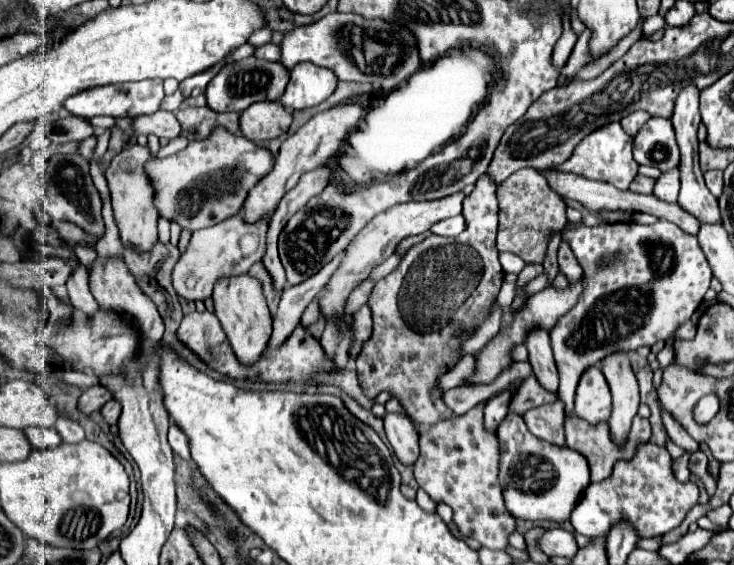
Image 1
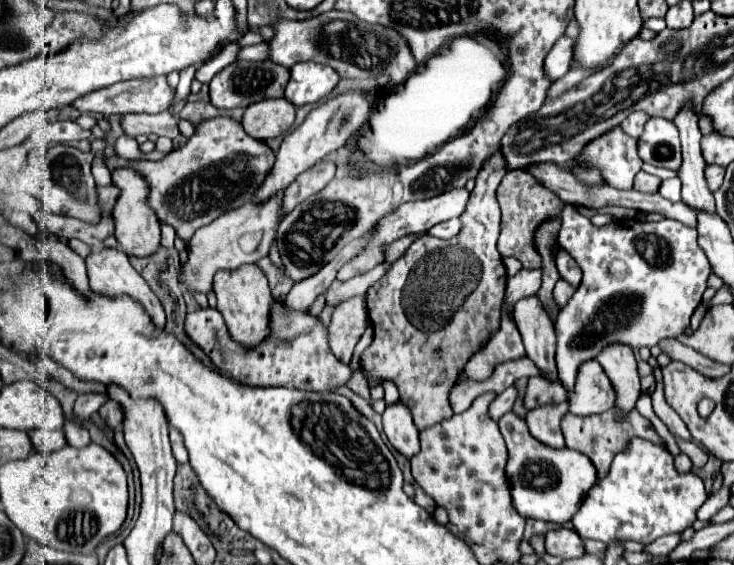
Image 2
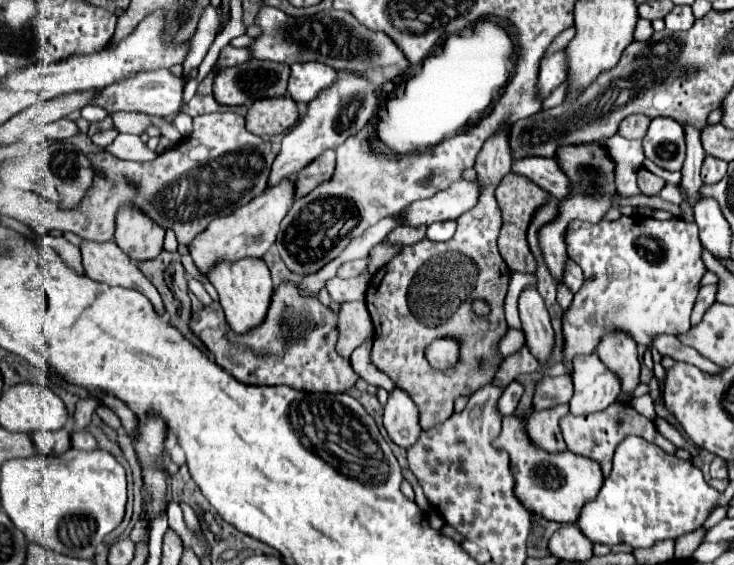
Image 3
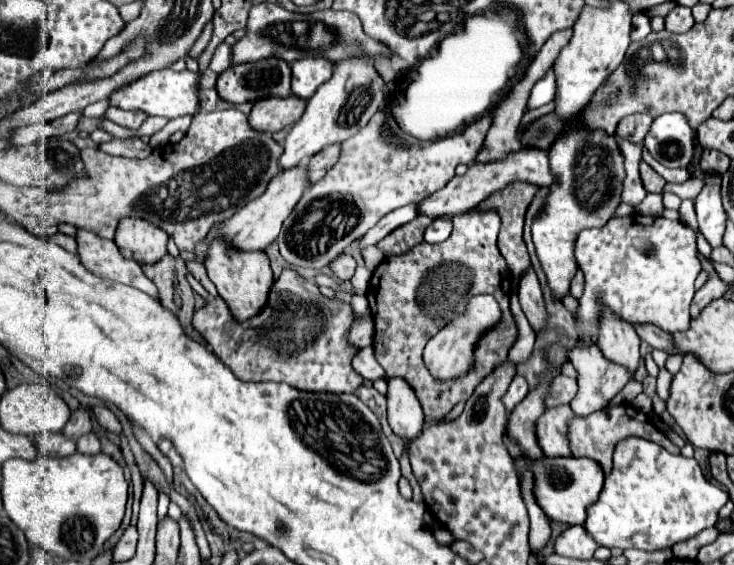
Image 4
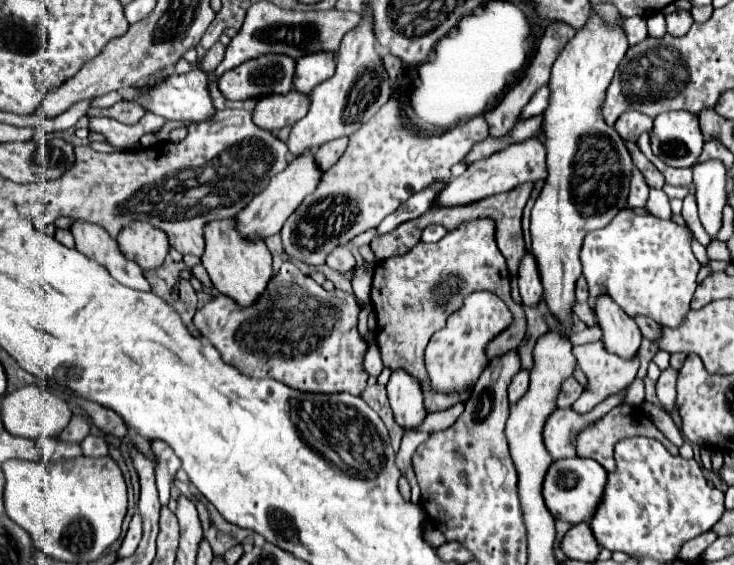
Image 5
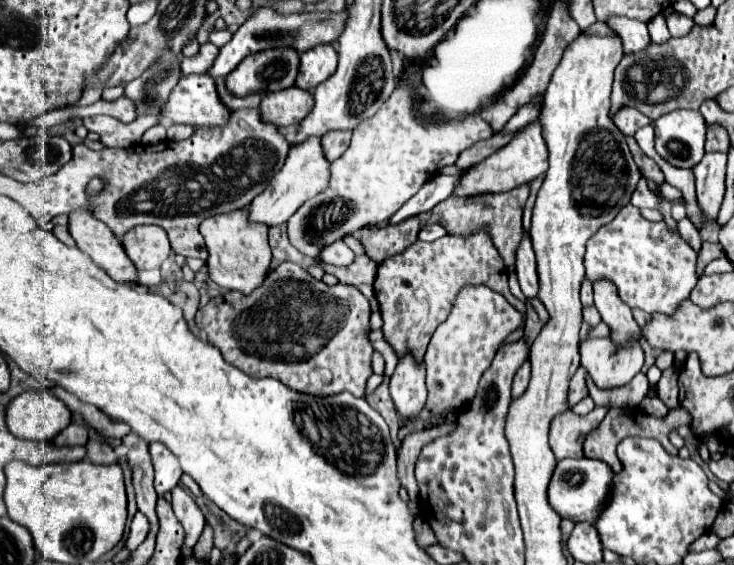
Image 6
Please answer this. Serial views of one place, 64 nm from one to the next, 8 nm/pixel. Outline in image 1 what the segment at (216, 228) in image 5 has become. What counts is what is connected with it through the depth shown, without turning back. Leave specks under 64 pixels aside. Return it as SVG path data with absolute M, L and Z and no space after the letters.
M248 272L244 276L228 276L224 280L220 280L220 284L216 284L214 288L214 308L216 308L216 316L222 322L222 328L238 356L238 360L242 364L254 364L264 346L270 340L272 334L272 316L262 292L262 282L254 276L250 276Z

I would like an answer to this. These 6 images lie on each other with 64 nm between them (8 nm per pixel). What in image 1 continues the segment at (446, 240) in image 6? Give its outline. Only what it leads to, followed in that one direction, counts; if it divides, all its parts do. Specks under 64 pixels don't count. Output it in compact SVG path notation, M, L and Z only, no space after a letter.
M488 174L480 176L472 194L464 198L462 216L466 230L460 236L446 242L446 238L430 234L402 256L394 272L376 282L368 300L374 332L356 356L356 370L366 396L374 400L382 390L394 394L420 430L454 416L442 400L444 392L436 386L438 378L462 360L464 340L492 314L504 282L496 250L496 184L488 180Z

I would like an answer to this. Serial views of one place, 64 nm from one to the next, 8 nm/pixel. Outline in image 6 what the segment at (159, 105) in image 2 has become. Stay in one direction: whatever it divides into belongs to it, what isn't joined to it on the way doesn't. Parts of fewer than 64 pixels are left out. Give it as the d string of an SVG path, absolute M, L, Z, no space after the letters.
M208 74L182 76L172 90L164 114L174 124L218 128L228 122L230 108L220 100L216 82Z

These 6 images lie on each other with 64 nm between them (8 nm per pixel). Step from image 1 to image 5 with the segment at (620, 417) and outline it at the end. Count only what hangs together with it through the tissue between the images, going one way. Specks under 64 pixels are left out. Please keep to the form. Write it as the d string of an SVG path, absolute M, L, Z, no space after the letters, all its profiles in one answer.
M600 296L600 300L596 300L596 318L604 332L602 342L608 352L622 358L634 358L642 342L642 332L634 318L628 316L610 296Z

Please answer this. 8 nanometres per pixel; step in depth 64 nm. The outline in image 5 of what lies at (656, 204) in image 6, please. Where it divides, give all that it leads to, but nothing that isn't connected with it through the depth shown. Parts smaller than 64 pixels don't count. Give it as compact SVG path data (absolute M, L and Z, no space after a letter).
M634 168L634 176L630 182L630 196L628 196L628 206L632 208L642 208L648 202L648 184L644 176Z

